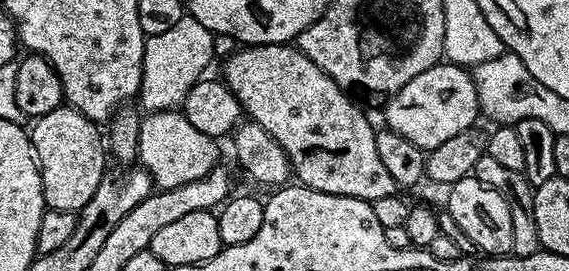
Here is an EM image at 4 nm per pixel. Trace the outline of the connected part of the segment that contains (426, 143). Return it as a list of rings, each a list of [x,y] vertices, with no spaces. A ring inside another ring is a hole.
[[[440,63],[429,67],[429,71],[421,71],[417,79],[409,79],[385,105],[386,128],[397,135],[405,135],[409,143],[417,143],[424,151],[441,147],[441,143],[453,139],[453,135],[461,135],[461,131],[472,128],[478,122],[475,120],[481,117],[474,76],[464,66],[452,63]]]

